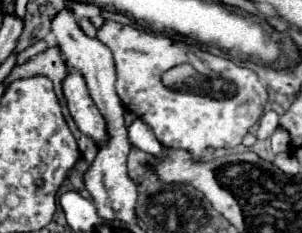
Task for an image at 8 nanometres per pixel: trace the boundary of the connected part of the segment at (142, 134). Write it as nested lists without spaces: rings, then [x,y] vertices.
[[[136,118],[128,126],[128,140],[130,140],[132,146],[136,146],[138,150],[144,150],[152,156],[158,156],[162,152],[162,144],[152,134],[152,128],[148,124],[144,124],[140,118]]]

